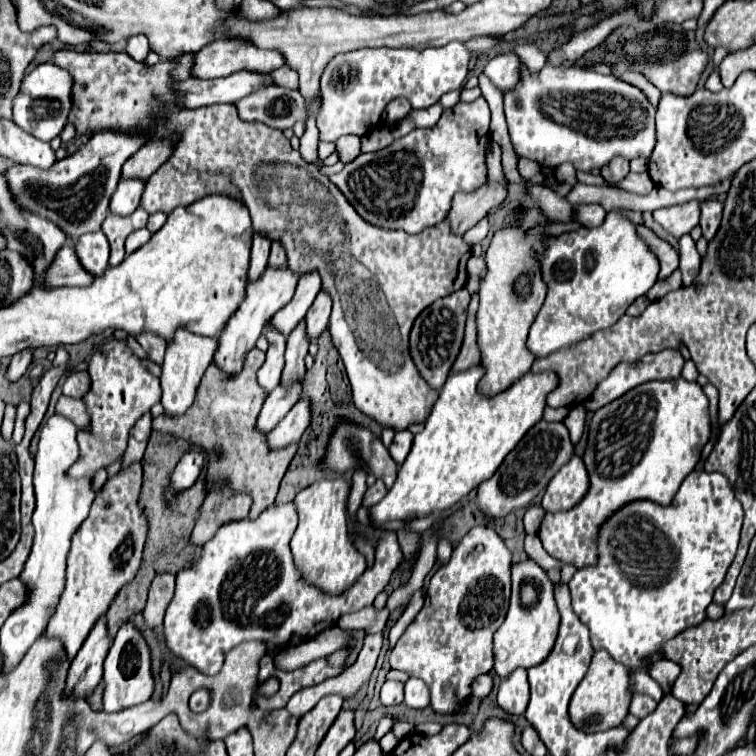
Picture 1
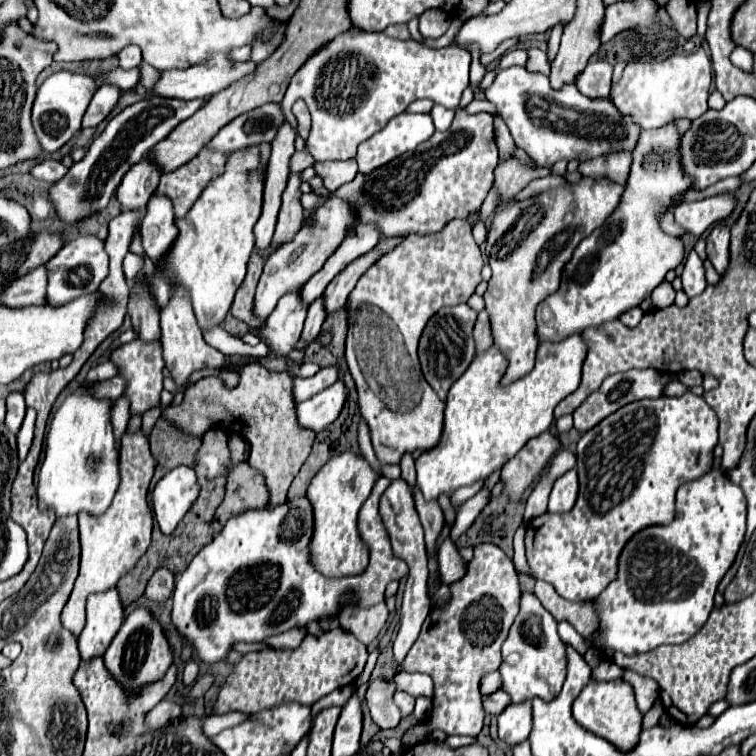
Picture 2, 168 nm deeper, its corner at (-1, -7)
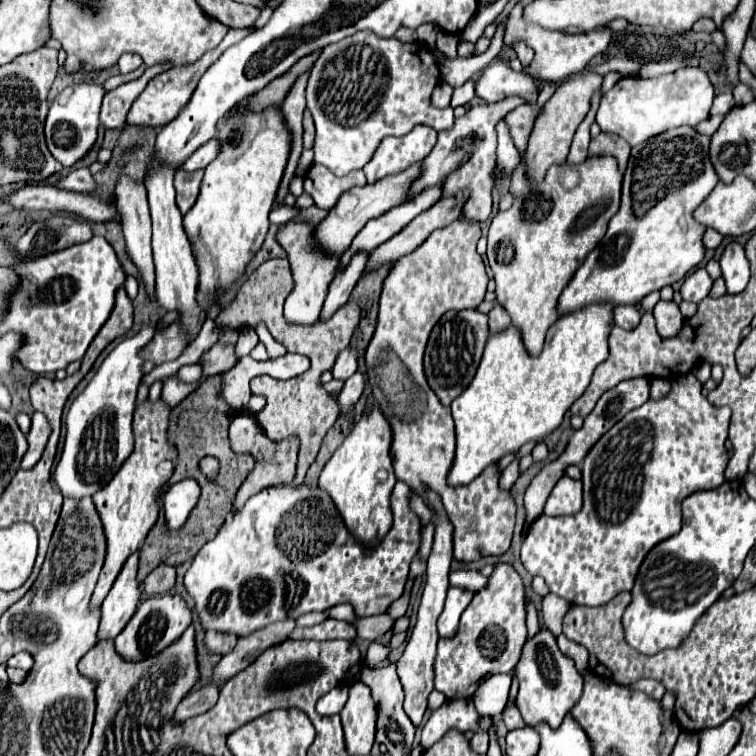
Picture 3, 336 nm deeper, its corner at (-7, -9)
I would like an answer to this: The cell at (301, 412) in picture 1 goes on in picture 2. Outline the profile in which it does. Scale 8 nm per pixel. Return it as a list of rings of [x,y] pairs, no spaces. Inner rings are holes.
[[[343,381],[333,383],[331,387],[313,395],[305,403],[297,405],[299,425],[313,431],[313,433],[323,431],[327,425],[331,425],[337,419],[345,399],[347,399],[345,383]]]

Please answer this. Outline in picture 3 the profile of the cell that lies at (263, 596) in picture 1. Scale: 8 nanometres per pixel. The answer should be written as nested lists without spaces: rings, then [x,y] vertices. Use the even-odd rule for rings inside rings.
[[[397,481],[391,494],[393,524],[373,549],[347,533],[329,493],[319,487],[287,483],[267,487],[253,495],[239,511],[225,519],[215,539],[201,547],[185,573],[185,589],[195,599],[201,625],[241,637],[281,619],[297,619],[309,611],[327,611],[337,603],[351,603],[357,617],[387,613],[391,603],[401,597],[409,563],[421,545],[421,521],[409,507],[411,495],[411,489],[403,481]]]

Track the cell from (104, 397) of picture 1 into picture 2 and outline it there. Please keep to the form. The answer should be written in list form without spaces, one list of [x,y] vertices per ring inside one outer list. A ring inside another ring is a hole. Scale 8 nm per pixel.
[[[135,339],[127,345],[117,347],[111,353],[111,363],[115,363],[115,367],[119,371],[117,375],[127,381],[123,397],[129,399],[131,417],[143,415],[145,411],[161,405],[159,395],[161,395],[161,389],[163,389],[163,367],[165,367],[163,355],[161,355],[161,343],[143,343],[139,339]]]

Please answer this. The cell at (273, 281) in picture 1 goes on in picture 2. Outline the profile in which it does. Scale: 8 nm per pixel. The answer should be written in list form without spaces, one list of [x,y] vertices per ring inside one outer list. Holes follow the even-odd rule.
[[[331,199],[325,205],[315,209],[309,227],[305,225],[291,243],[285,243],[281,249],[277,249],[275,253],[267,257],[261,279],[257,283],[257,291],[255,291],[255,303],[253,303],[255,319],[261,319],[261,321],[267,319],[283,295],[287,295],[289,291],[301,289],[303,283],[307,283],[323,267],[327,257],[341,245],[345,237],[345,229],[355,225],[353,217],[355,215],[347,203],[343,203],[341,199]]]

